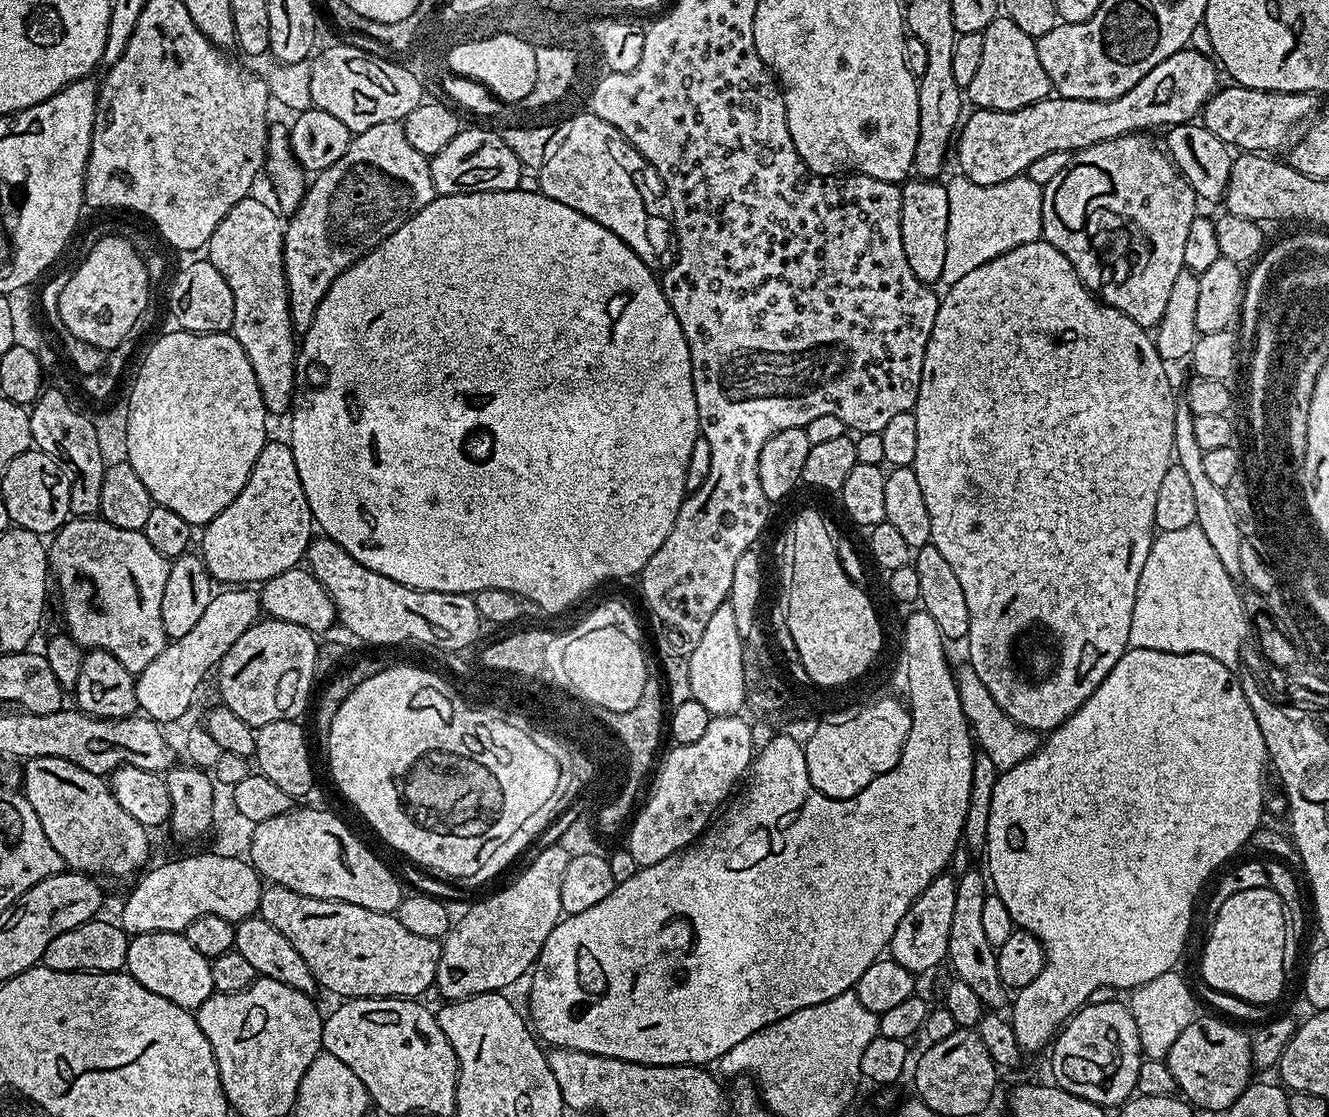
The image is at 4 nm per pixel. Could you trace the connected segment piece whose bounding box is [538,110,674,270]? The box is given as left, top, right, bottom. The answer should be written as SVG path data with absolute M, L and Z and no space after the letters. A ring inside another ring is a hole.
M591 110L580 112L568 124L568 129L562 132L558 143L549 151L546 162L538 170L540 176L539 191L554 198L554 202L562 202L562 206L570 206L570 210L578 210L578 214L586 214L586 218L594 218L606 230L614 233L619 240L626 242L646 267L653 270L663 270L670 267L674 259L674 233L672 221L667 215L660 213L666 204L666 193L662 178L638 154L638 150L610 122L602 122Z

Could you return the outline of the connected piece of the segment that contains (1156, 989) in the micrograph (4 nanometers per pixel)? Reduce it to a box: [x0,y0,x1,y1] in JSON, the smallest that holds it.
[1130,970,1198,1061]

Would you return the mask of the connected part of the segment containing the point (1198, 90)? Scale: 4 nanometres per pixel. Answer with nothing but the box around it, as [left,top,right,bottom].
[954,46,1218,186]

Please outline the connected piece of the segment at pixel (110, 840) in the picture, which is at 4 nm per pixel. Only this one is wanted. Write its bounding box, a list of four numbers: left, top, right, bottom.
[22,757,149,878]

